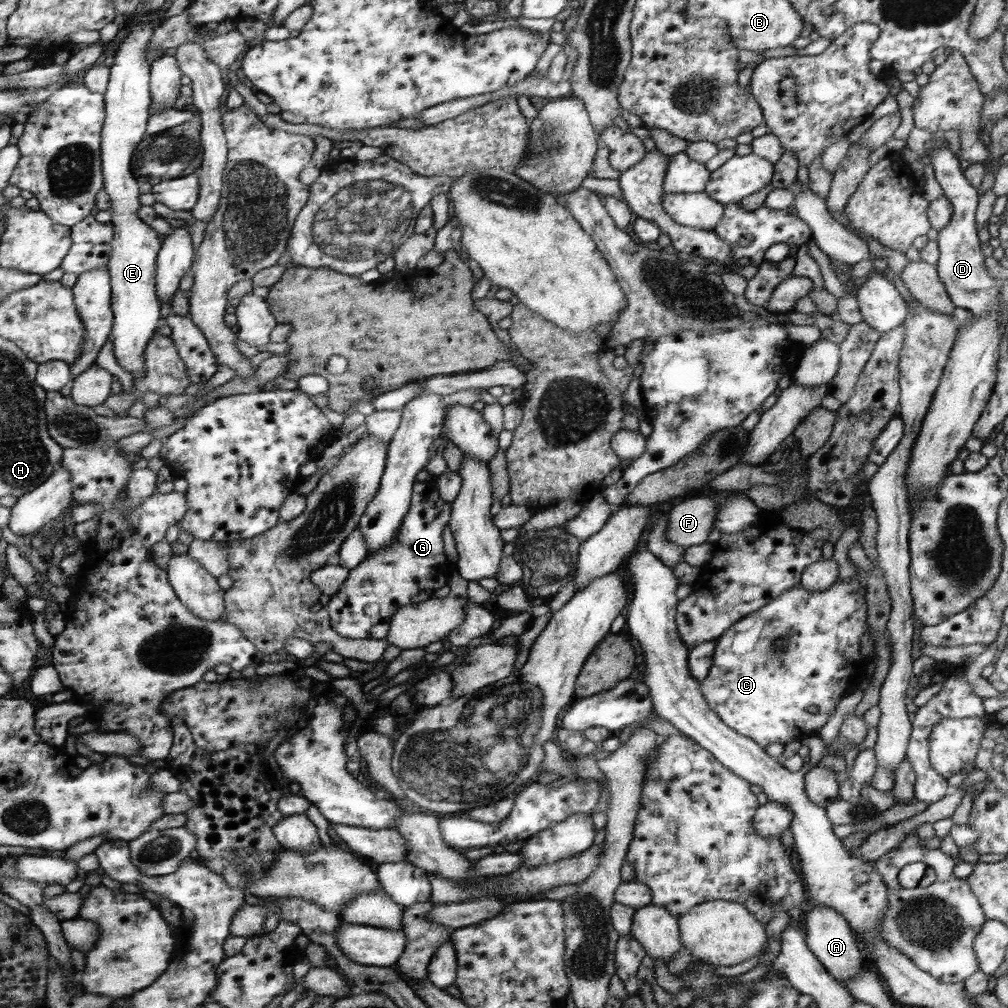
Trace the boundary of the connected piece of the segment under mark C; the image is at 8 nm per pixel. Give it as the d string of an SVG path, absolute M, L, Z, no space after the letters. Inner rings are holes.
M857 574L850 582L837 579L829 589L820 592L807 591L802 585L795 586L783 592L778 598L774 598L766 606L763 606L754 613L750 613L750 616L742 617L731 628L728 628L723 636L720 636L716 640L709 673L701 683L706 702L726 726L733 728L742 736L747 736L755 740L764 749L766 746L770 746L770 744L786 745L797 739L801 740L807 736L817 735L824 724L830 720L830 716L834 714L841 698L853 693L857 689L858 684L864 678L868 677L866 674L866 666L868 666L870 661L863 658L862 652L860 651L860 639L866 631L869 631L869 624L867 623L868 609L865 599L866 589L862 586L862 582L863 579ZM809 706L816 706L818 712L809 712Z

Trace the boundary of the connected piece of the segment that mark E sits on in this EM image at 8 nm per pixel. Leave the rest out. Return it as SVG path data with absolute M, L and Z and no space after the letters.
M140 18L128 26L130 29L124 41L118 46L115 54L115 62L110 66L109 81L105 99L105 121L101 130L101 165L104 176L103 189L109 193L109 200L112 200L111 225L113 226L113 240L109 244L109 264L107 266L111 278L111 309L114 315L111 334L114 337L113 352L119 366L128 371L132 376L142 376L146 371L145 350L148 342L154 336L154 330L159 327L160 302L157 295L157 255L161 250L161 234L153 227L142 220L138 209L141 203L140 181L132 172L134 161L132 156L136 152L138 143L146 136L146 122L149 122L148 106L152 102L150 96L151 86L148 86L148 60L146 60L147 47L150 39L153 38L154 24L156 19Z

